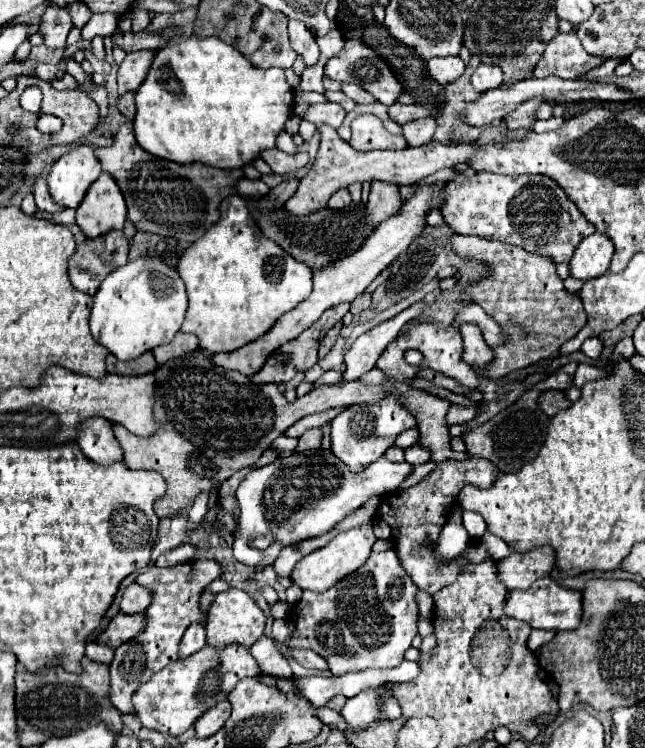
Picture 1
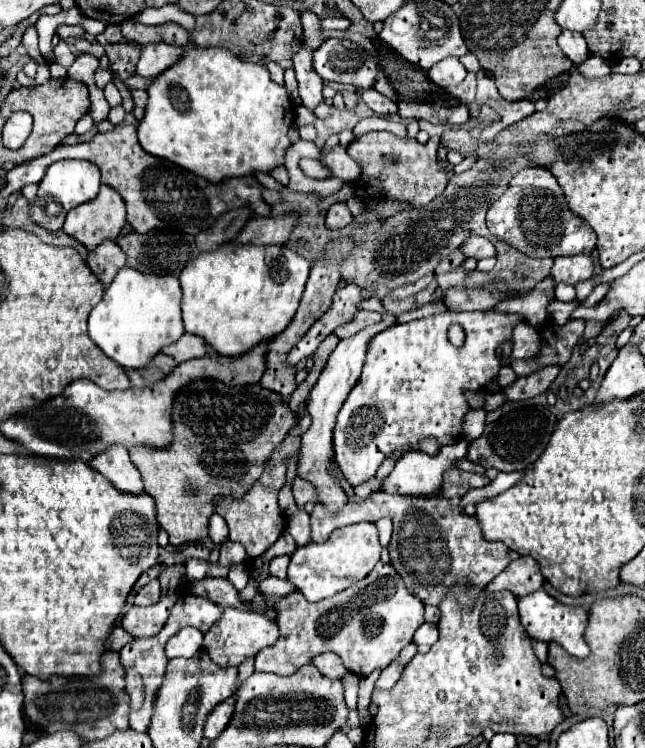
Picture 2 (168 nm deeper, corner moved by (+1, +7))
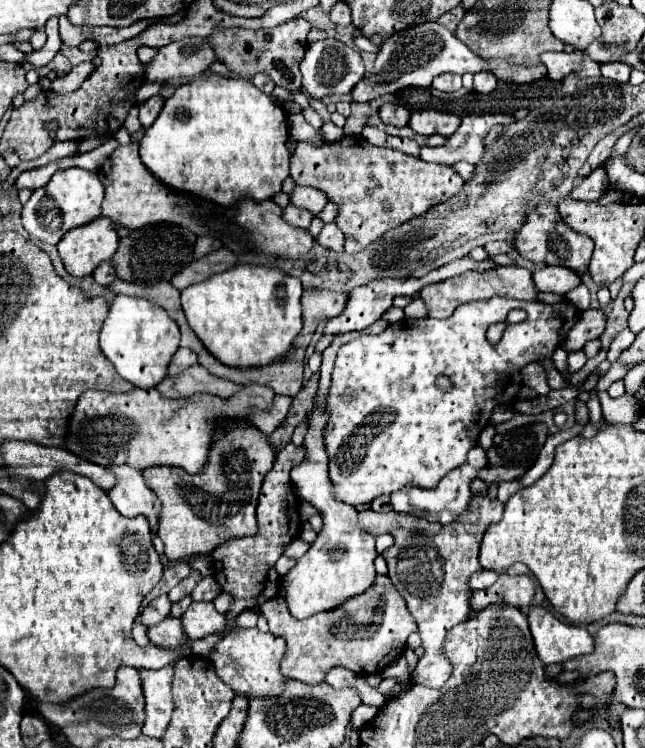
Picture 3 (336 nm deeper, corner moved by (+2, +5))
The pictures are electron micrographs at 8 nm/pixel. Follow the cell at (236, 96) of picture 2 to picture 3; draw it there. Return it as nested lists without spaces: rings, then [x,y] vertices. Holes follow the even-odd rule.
[[[206,75],[166,99],[166,107],[140,141],[140,157],[166,187],[232,207],[242,199],[262,203],[282,191],[290,163],[286,141],[286,111],[266,93],[246,79]]]

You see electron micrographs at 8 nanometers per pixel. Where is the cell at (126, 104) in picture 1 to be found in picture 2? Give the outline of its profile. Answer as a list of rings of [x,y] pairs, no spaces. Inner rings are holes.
[[[131,91],[133,95],[133,115],[139,121],[143,117],[143,109],[147,105],[147,93],[145,91]]]

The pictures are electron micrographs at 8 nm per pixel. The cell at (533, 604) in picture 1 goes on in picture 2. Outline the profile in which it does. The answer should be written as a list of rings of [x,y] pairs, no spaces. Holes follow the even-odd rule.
[[[539,589],[535,593],[523,595],[523,597],[517,599],[517,603],[519,603],[521,623],[523,623],[525,631],[533,639],[541,639],[541,641],[547,641],[547,643],[557,641],[571,655],[575,655],[575,657],[587,657],[589,647],[587,647],[587,643],[583,639],[583,631],[585,631],[585,625],[587,625],[587,611],[583,607],[563,605],[555,597],[551,597],[545,589]]]

